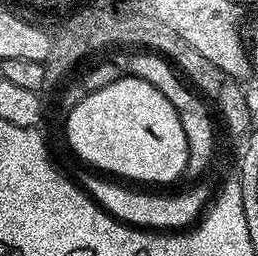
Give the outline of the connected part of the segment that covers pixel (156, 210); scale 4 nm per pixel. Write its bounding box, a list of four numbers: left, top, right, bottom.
[80,174,212,230]

